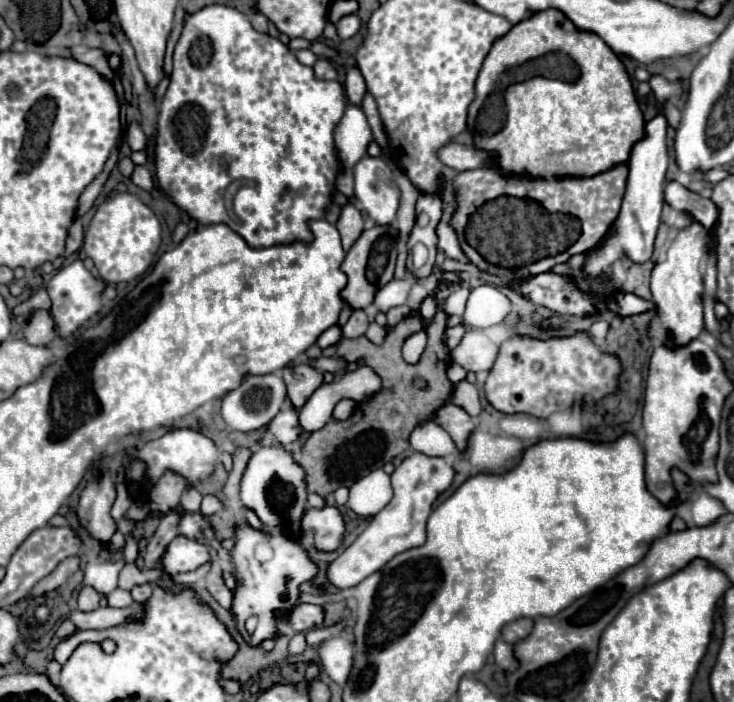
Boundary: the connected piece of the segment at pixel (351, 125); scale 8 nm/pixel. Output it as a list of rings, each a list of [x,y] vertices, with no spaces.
[[[356,106],[346,108],[342,120],[334,130],[334,140],[338,158],[344,164],[344,168],[352,168],[366,154],[366,148],[374,140],[374,136],[360,108]]]

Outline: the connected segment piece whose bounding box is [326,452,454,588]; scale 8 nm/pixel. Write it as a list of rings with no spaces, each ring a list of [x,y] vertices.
[[[408,452],[392,472],[394,498],[368,524],[368,528],[350,544],[326,570],[328,584],[336,588],[354,588],[364,578],[380,570],[390,558],[426,542],[426,520],[434,500],[452,484],[454,468],[444,458],[432,458],[420,452]]]

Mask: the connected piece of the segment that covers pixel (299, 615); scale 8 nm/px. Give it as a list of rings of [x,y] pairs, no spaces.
[[[298,604],[294,610],[278,612],[278,618],[286,618],[288,626],[296,632],[308,632],[310,628],[316,628],[322,624],[322,608],[314,604]]]

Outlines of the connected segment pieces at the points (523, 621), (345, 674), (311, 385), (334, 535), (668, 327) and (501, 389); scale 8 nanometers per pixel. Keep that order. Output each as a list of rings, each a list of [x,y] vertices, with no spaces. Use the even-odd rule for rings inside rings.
[[[520,618],[520,620],[514,620],[514,622],[506,624],[506,626],[502,628],[502,640],[508,642],[508,644],[516,644],[516,642],[524,640],[524,638],[530,634],[532,624],[534,624],[534,622],[532,622],[530,618]]]
[[[338,636],[316,648],[324,672],[336,684],[346,684],[346,678],[350,678],[350,666],[354,666],[354,646],[350,642],[346,636]]]
[[[286,366],[282,368],[282,378],[288,388],[288,398],[294,408],[304,406],[306,398],[322,384],[322,374],[316,372],[312,366]]]
[[[336,506],[306,508],[302,514],[302,536],[314,532],[314,548],[318,552],[336,552],[346,536],[346,522]]]
[[[692,220],[686,228],[678,230],[676,238],[668,246],[666,260],[658,262],[652,270],[650,290],[656,304],[656,320],[650,324],[650,336],[658,342],[668,342],[668,332],[672,332],[674,344],[686,344],[704,330],[700,262],[704,258],[706,236],[706,228],[700,222]]]
[[[586,334],[570,338],[534,340],[514,336],[500,346],[500,354],[484,384],[488,402],[506,414],[526,412],[548,418],[552,412],[570,406],[576,398],[596,402],[618,386],[620,362],[610,354],[602,354]],[[556,402],[562,402],[558,406]]]

